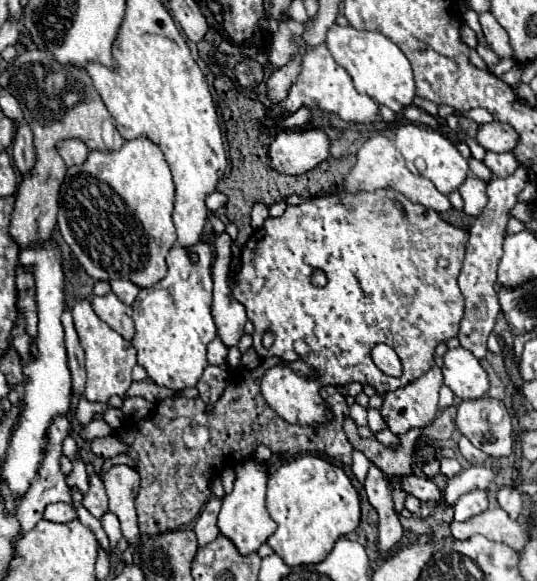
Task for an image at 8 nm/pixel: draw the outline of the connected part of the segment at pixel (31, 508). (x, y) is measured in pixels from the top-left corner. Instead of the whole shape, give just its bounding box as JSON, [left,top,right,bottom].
[18,416,72,532]

